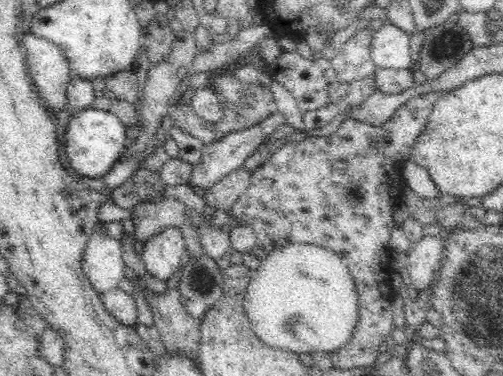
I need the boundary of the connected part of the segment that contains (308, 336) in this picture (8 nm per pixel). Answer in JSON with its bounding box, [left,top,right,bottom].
[244,244,358,355]

